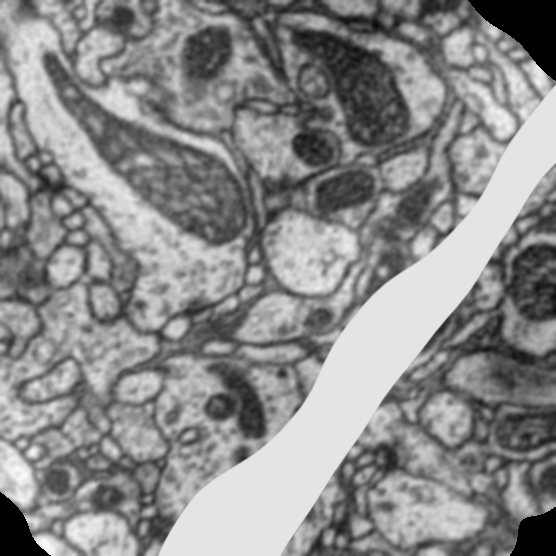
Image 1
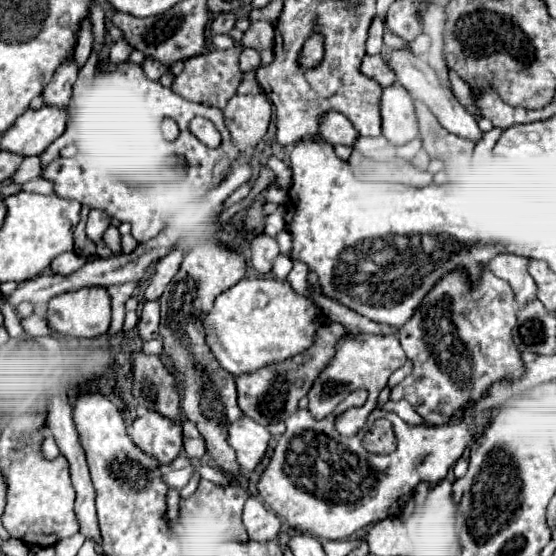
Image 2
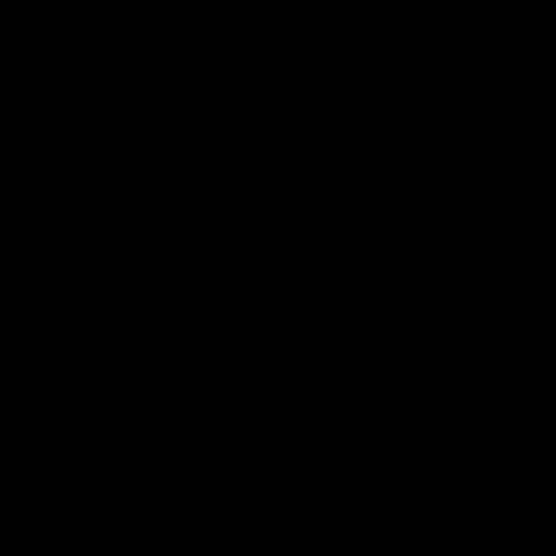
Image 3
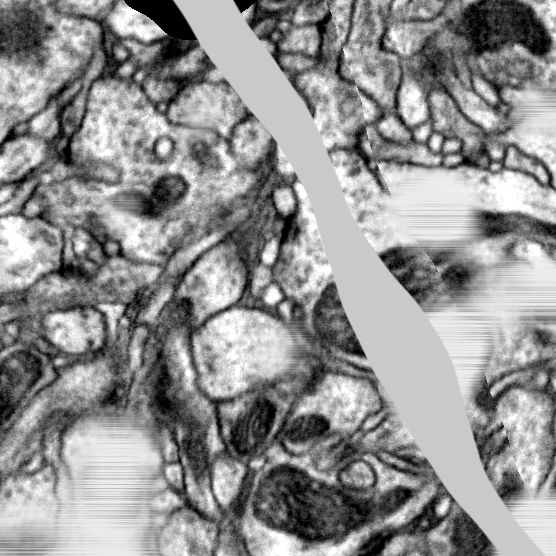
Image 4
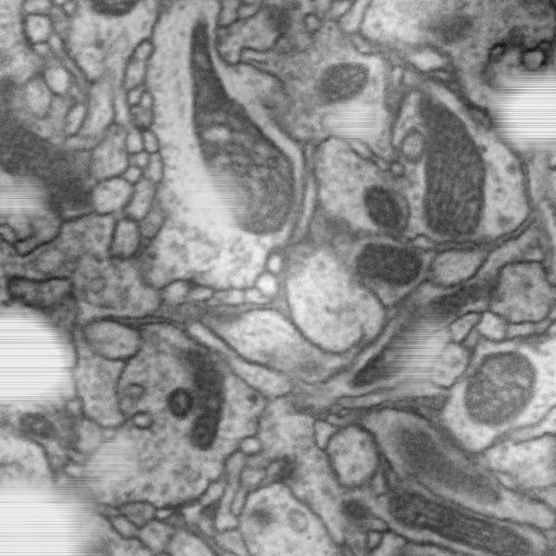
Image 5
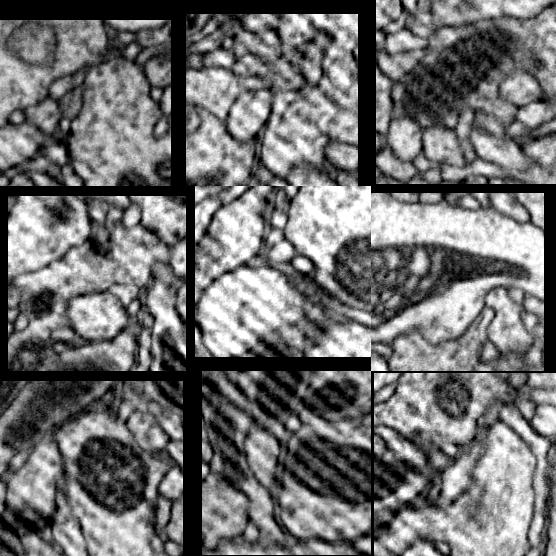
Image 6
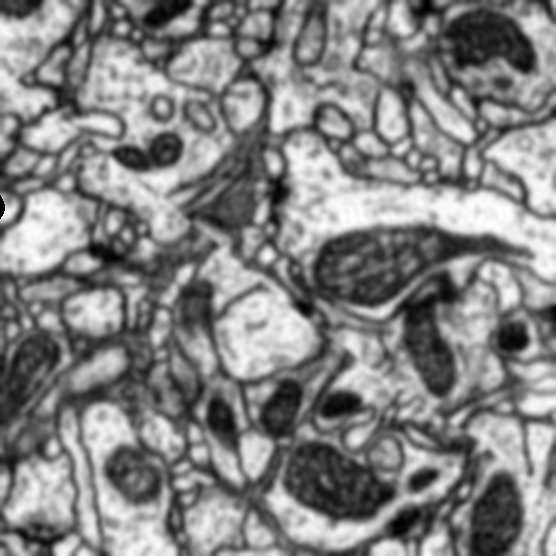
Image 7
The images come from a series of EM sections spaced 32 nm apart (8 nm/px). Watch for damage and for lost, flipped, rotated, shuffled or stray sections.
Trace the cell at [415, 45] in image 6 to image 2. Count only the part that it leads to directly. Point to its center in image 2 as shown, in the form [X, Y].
[401, 18]

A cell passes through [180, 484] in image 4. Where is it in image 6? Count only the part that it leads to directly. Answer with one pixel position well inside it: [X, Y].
[178, 449]

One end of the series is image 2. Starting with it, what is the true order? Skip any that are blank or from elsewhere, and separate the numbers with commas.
2, 7, 4, 1, 5, 6

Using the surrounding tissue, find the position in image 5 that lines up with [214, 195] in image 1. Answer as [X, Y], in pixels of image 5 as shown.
[265, 184]

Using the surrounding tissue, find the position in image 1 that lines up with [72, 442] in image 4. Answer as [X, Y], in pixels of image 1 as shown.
[534, 346]

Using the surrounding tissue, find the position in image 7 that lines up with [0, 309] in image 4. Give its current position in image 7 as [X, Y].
[24, 290]

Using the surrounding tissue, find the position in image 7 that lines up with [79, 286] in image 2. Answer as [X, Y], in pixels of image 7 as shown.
[94, 285]

